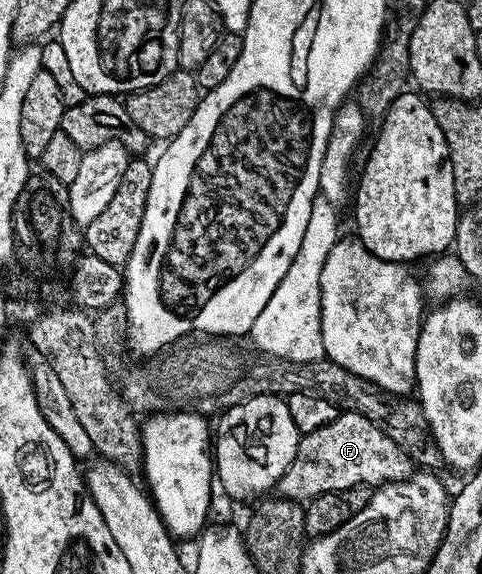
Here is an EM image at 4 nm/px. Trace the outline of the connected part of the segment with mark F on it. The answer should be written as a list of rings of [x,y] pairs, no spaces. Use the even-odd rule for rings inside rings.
[[[341,411],[327,427],[319,427],[319,431],[311,431],[298,440],[295,459],[277,480],[275,493],[289,501],[308,503],[324,493],[380,487],[389,481],[412,477],[415,472],[413,461],[414,458],[371,419]]]

